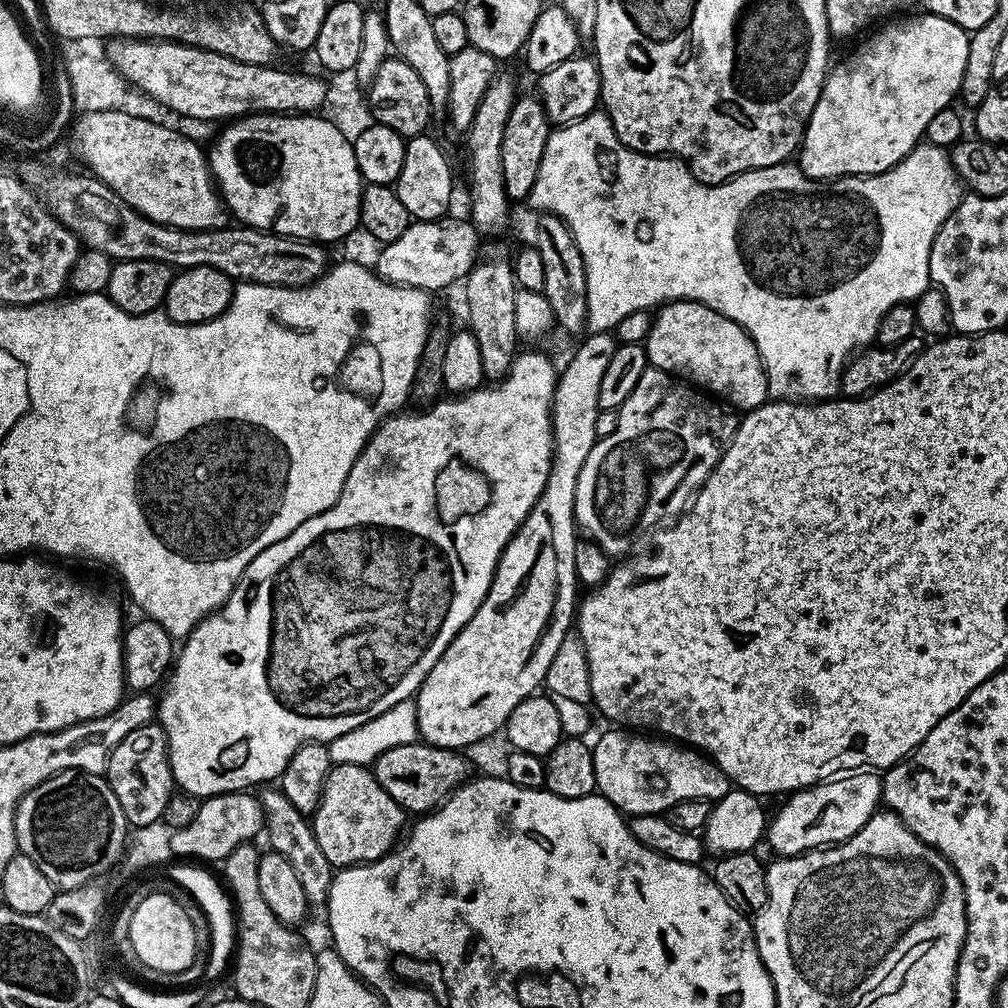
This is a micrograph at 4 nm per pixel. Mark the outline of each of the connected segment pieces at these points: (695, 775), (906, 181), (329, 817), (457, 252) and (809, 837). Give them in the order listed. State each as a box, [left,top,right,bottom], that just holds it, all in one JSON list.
[[591,730,730,817],[527,110,962,402],[310,764,405,870],[374,217,482,292],[766,770,884,857]]

